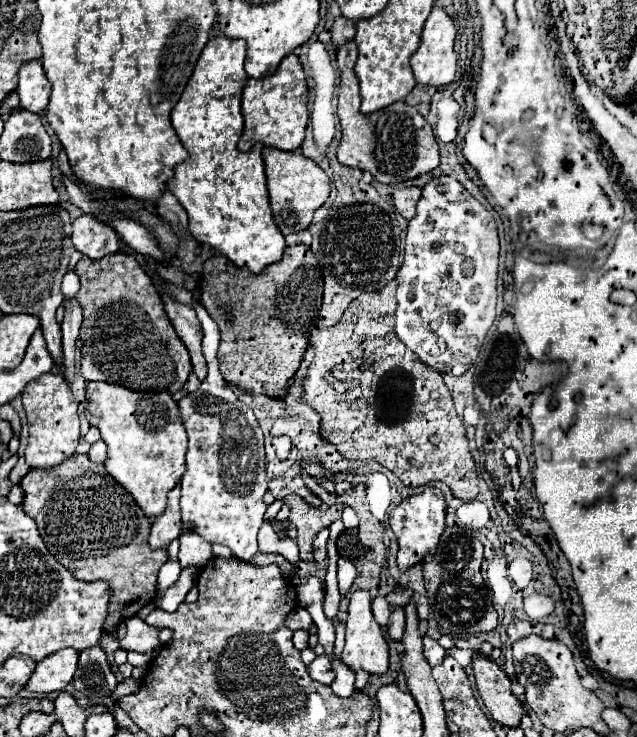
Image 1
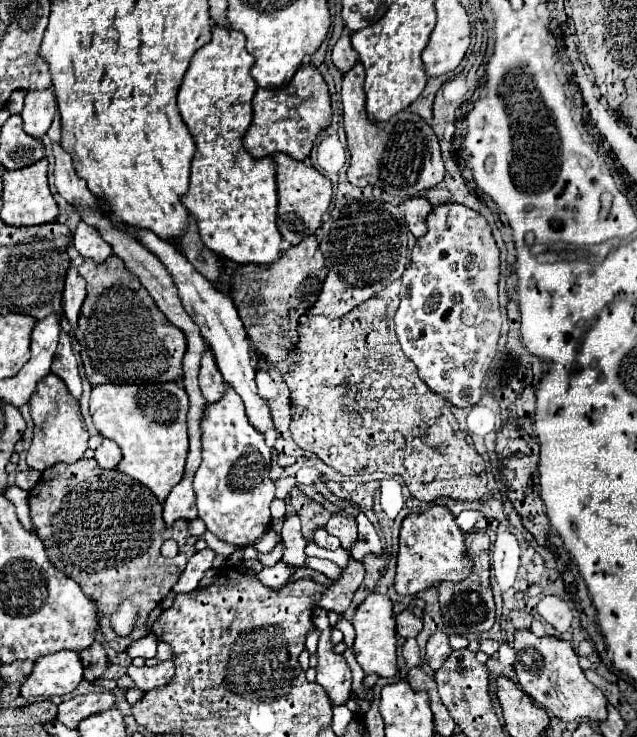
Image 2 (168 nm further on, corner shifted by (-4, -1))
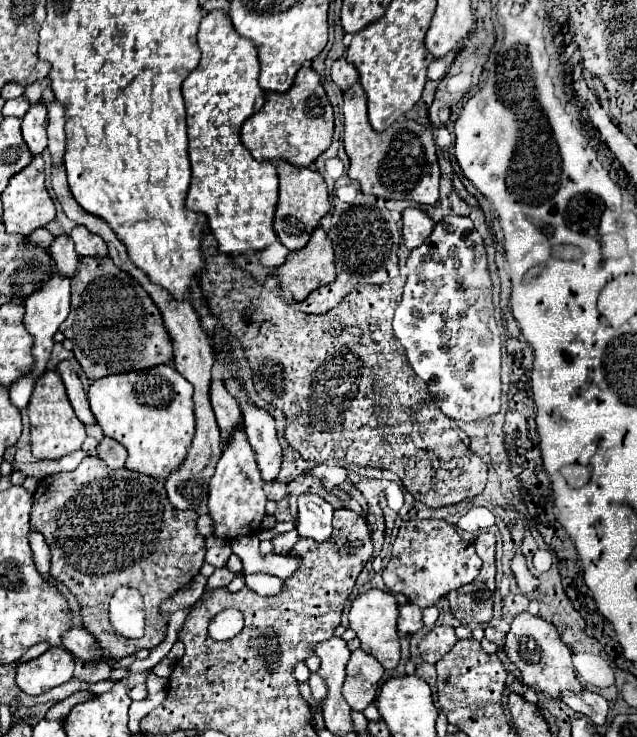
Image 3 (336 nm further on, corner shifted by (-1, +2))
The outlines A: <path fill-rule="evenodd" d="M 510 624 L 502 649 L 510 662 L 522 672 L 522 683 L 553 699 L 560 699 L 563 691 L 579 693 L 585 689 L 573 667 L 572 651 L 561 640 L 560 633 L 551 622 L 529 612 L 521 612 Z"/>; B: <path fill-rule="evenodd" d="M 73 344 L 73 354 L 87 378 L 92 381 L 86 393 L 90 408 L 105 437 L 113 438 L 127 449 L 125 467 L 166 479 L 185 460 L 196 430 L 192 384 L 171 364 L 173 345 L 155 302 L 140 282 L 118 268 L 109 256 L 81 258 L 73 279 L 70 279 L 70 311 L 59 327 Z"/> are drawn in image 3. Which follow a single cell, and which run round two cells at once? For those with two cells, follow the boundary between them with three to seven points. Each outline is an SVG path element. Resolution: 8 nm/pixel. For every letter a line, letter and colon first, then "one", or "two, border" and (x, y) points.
A: one
B: two, border (170, 364), (160, 363), (144, 369), (110, 373), (92, 381)

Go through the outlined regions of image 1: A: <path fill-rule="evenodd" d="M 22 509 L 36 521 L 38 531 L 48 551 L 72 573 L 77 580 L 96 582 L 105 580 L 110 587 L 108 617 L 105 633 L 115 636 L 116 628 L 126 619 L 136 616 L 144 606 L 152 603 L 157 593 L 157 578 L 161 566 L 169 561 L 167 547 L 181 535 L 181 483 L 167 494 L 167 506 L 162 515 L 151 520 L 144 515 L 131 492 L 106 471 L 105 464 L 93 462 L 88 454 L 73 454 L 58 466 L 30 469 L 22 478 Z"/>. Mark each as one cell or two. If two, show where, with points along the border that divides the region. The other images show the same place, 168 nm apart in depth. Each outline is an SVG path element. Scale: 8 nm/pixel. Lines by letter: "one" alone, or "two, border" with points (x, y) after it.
A: two, border (152, 520), (147, 537), (148, 544), (154, 548), (166, 547)

